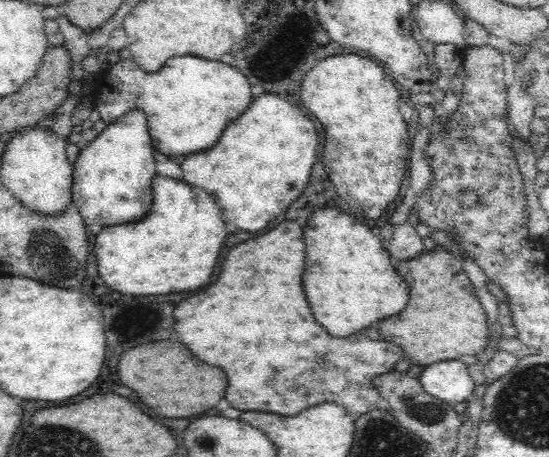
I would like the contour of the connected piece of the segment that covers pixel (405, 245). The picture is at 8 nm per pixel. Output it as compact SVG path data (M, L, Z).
M408 221L394 225L391 238L382 243L385 249L389 250L389 254L400 261L417 258L417 254L421 254L425 250L422 237Z

